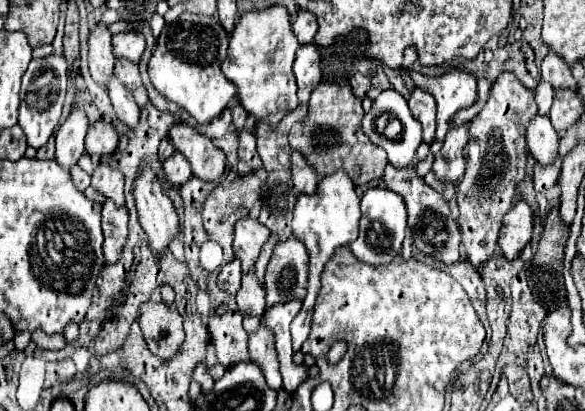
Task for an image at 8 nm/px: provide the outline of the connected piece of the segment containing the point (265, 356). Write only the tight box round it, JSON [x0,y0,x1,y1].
[248,317,283,390]

